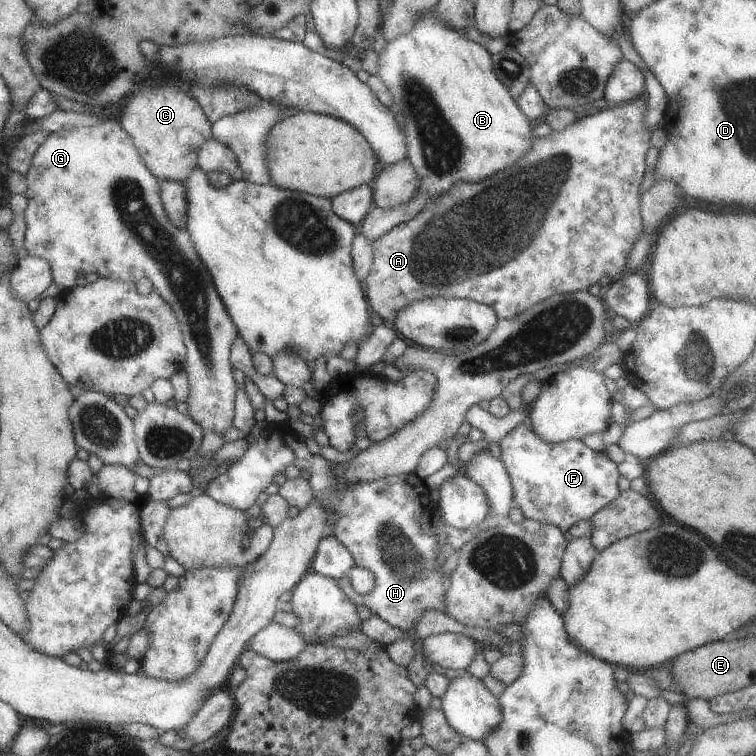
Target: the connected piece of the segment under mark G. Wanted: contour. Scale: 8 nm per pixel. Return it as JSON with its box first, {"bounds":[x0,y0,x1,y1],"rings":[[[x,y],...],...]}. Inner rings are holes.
{"bounds":[23,121,237,434],"rings":[[[107,121],[90,127],[68,128],[58,131],[52,131],[47,138],[37,147],[32,154],[29,168],[26,170],[25,180],[27,189],[25,190],[26,206],[23,211],[25,230],[23,234],[23,250],[32,257],[42,258],[48,262],[52,282],[57,283],[63,291],[74,286],[78,275],[93,272],[98,277],[106,279],[115,279],[126,283],[136,283],[139,278],[149,278],[152,284],[152,290],[155,290],[159,296],[169,305],[173,311],[174,318],[178,322],[182,332],[182,341],[185,347],[183,369],[187,376],[189,385],[189,395],[185,404],[187,405],[187,414],[189,418],[196,422],[203,430],[211,430],[211,434],[222,434],[232,426],[232,416],[234,414],[234,396],[235,386],[233,376],[231,375],[231,365],[229,364],[228,354],[232,340],[237,337],[236,328],[233,326],[229,315],[226,313],[217,291],[212,285],[212,280],[206,271],[206,268],[198,259],[194,248],[191,248],[189,242],[190,236],[185,229],[173,226],[166,217],[160,201],[160,188],[157,179],[143,166],[141,157],[130,141],[129,135],[115,122]]]}

